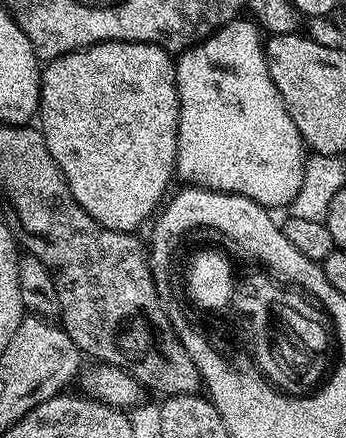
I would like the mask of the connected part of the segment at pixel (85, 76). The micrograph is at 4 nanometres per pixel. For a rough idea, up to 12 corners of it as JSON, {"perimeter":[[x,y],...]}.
{"perimeter":[[103,41],[39,78],[73,199],[138,230],[173,181],[172,54]]}

